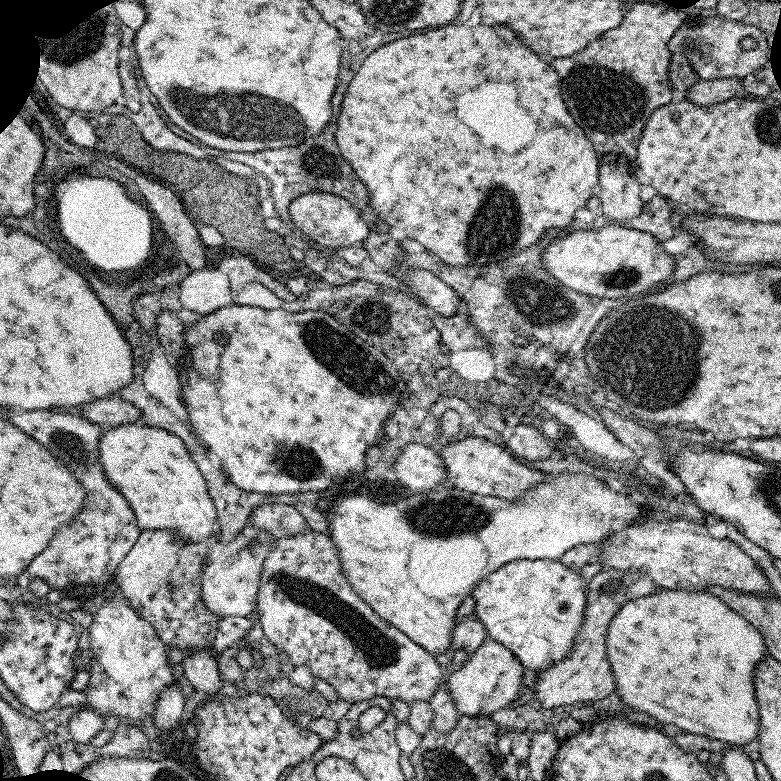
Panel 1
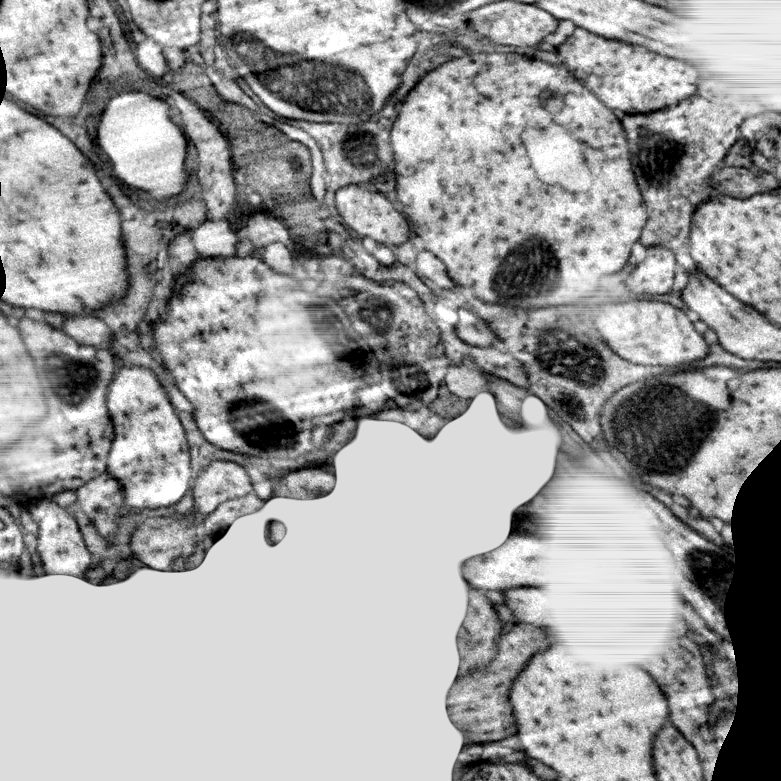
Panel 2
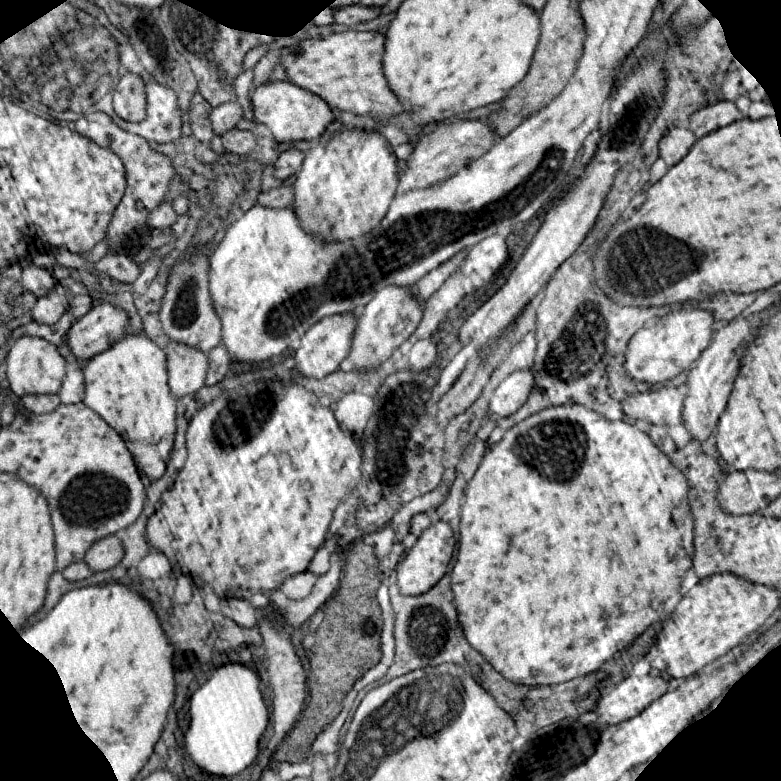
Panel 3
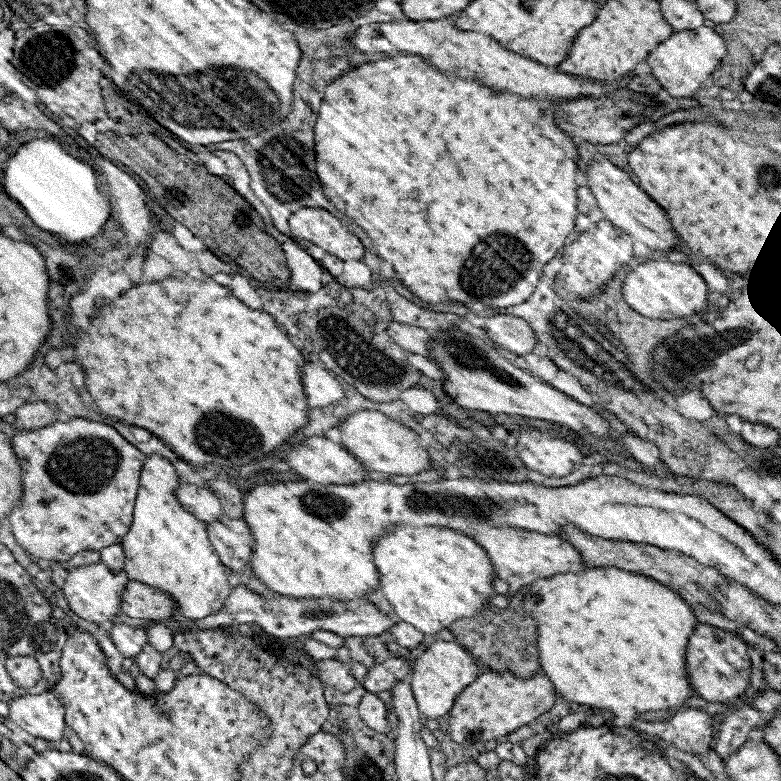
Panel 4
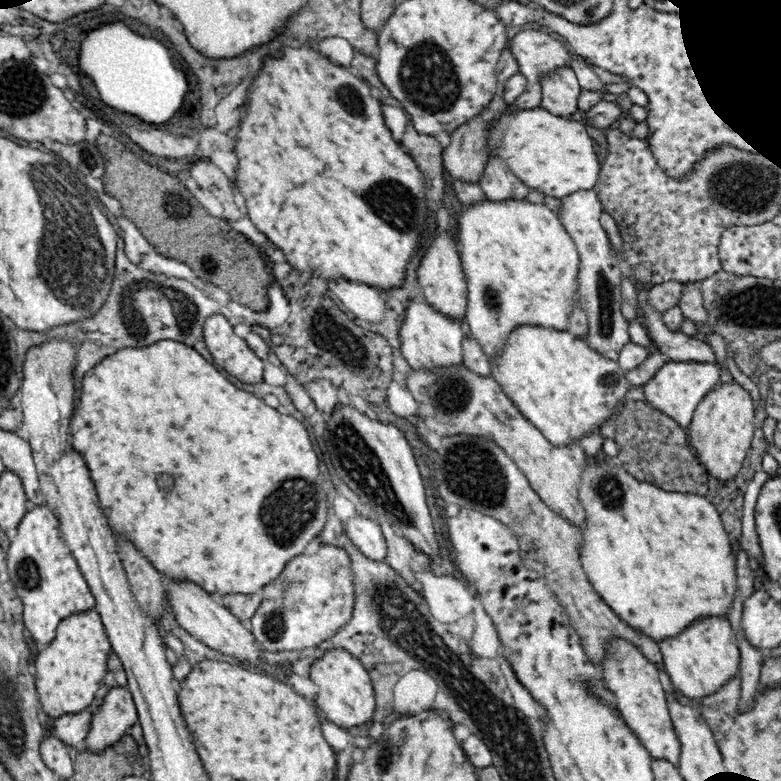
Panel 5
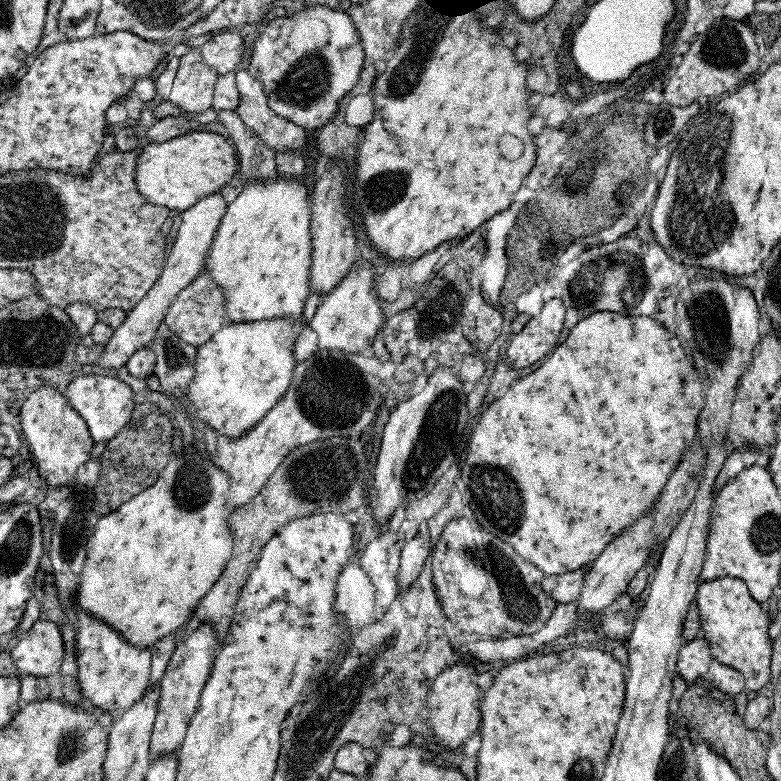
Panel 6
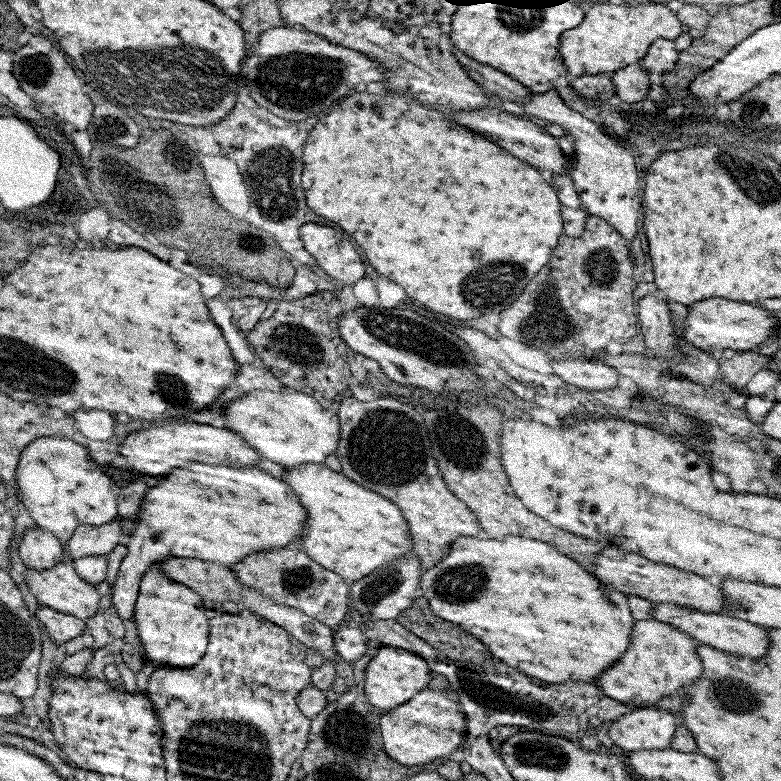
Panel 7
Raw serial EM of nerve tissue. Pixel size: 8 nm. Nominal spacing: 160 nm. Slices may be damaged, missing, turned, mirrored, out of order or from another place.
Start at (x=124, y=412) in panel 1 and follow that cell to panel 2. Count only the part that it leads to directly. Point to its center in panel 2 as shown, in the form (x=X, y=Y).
(x=90, y=332)

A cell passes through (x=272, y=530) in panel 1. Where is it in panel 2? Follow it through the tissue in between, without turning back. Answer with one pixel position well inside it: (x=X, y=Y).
(x=222, y=480)

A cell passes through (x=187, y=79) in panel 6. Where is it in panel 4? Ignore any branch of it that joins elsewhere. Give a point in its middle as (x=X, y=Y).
(x=142, y=602)

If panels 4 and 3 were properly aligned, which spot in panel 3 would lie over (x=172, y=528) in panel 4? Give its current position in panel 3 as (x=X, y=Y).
(x=133, y=393)

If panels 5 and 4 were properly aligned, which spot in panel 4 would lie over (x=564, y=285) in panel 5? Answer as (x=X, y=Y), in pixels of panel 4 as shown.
(x=309, y=577)

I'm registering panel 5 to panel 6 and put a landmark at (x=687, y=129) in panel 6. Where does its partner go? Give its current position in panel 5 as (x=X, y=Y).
(x=66, y=163)

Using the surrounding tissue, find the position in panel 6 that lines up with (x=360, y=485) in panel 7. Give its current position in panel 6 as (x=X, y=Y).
(x=296, y=358)

